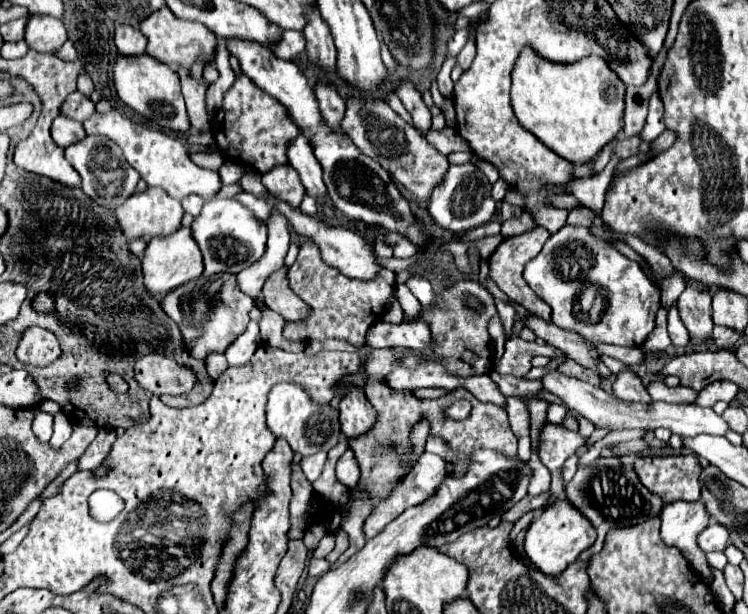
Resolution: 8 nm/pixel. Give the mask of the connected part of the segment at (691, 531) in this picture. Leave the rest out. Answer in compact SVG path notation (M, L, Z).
M675 501L671 505L665 505L661 511L663 541L667 545L677 547L683 553L683 557L691 563L695 573L711 585L713 573L707 565L705 553L697 545L697 537L707 525L709 525L709 513L703 501L695 503Z

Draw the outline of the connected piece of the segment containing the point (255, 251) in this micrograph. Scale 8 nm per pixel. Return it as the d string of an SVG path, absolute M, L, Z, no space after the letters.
M213 199L211 203L205 203L199 217L195 217L191 229L203 253L203 275L207 277L213 273L239 273L259 261L259 257L265 253L267 225L259 221L245 205L233 199Z

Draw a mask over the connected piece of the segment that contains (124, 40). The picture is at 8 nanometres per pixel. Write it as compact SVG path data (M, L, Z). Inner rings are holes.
M119 25L115 29L115 45L121 55L145 55L147 53L147 39L145 35L131 27L131 25Z

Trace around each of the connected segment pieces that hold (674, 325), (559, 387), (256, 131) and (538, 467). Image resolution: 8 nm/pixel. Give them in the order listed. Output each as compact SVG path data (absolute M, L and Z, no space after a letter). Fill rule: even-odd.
M674 302L668 309L667 323L672 344L686 346L689 343L689 334L679 317L677 302Z
M557 369L549 371L541 377L541 383L547 391L553 395L561 397L575 413L581 413L589 421L595 423L595 427L611 427L611 429L649 429L655 431L657 427L667 427L673 433L681 437L695 437L701 433L709 435L725 435L729 429L723 417L719 417L711 407L697 407L697 405L671 405L663 401L655 401L651 405L641 405L641 403L625 403L609 393L605 393L599 387L593 387L585 381L579 381L575 377L563 375Z
M245 73L235 77L235 83L223 95L223 105L213 119L215 143L227 157L239 159L239 163L253 167L261 175L271 171L275 165L289 163L287 149L297 137L297 127L287 115L287 109L261 91Z
M533 451L533 455L531 455L531 459L529 459L529 465L531 465L531 469L533 469L533 477L531 477L531 485L529 485L529 495L535 497L535 495L541 495L541 493L545 493L545 491L549 489L551 473L549 473L547 467L543 467L543 465L539 463L539 457L537 457L535 451Z

